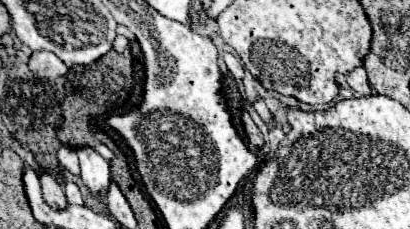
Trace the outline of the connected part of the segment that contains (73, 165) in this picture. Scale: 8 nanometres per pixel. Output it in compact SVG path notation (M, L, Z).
M61 147L61 149L57 151L57 159L59 159L59 163L61 163L65 169L69 169L73 175L79 175L79 161L77 161L75 149L71 149L71 147Z

